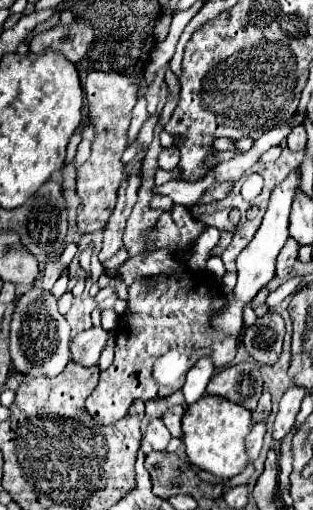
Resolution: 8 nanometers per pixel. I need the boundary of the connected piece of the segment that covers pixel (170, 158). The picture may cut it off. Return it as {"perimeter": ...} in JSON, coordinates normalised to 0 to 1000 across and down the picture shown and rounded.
{"perimeter":[[[534,288],[508,304],[508,327],[514,331],[559,331],[572,324],[572,292],[565,288]]]}

